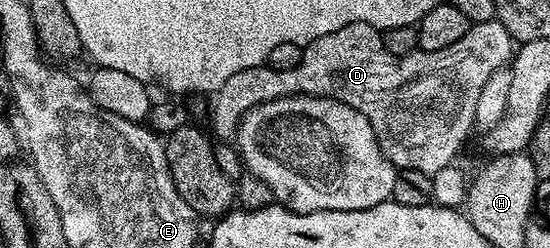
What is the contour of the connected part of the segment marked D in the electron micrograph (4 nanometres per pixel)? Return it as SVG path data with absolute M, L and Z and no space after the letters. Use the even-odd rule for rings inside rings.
M499 21L472 23L467 36L455 40L451 48L439 52L427 52L416 49L413 53L397 58L387 48L383 48L381 31L366 22L347 24L339 32L319 36L319 40L309 43L301 52L301 62L290 70L270 70L268 65L256 70L247 70L244 74L231 76L212 95L213 111L209 122L213 125L212 133L218 138L236 139L237 129L241 127L245 114L259 104L276 98L286 98L292 94L310 94L316 98L334 98L336 102L355 108L371 124L377 133L377 143L390 162L398 170L418 170L432 176L439 168L450 165L461 150L461 145L469 138L469 129L473 130L476 120L476 105L479 94L491 74L497 69L508 67L515 57L513 37Z

